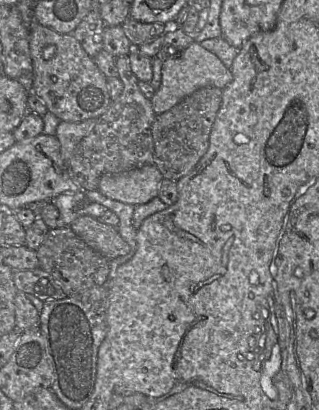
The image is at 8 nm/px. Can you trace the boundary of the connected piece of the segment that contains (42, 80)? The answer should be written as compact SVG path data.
M35 17L30 24L30 54L33 65L32 93L45 104L47 111L65 122L97 119L111 103L107 78L84 51L73 34L60 34L40 25Z

